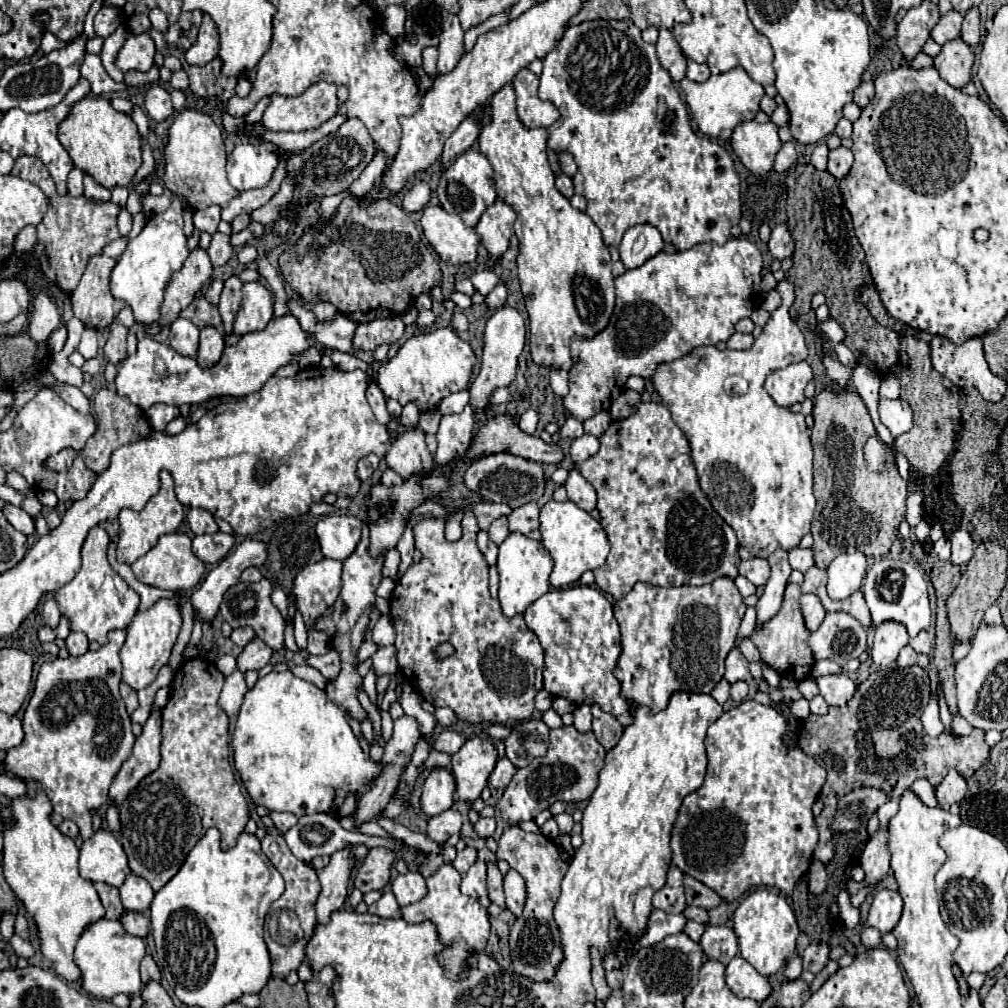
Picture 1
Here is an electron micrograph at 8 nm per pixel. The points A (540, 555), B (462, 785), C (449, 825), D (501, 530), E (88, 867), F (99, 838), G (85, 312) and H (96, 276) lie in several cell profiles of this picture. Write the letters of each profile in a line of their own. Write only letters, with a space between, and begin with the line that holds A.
A
B
C
D
E F
G H

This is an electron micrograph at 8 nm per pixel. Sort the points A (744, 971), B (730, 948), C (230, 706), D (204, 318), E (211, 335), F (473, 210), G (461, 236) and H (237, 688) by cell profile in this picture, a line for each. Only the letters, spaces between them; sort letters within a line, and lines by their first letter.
A
B
C H
D
E
F
G

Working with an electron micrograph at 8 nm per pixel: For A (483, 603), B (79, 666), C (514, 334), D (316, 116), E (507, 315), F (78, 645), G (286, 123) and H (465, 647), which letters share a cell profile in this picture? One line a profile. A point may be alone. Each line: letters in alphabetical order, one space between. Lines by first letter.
A H
B
C E
D G
F

